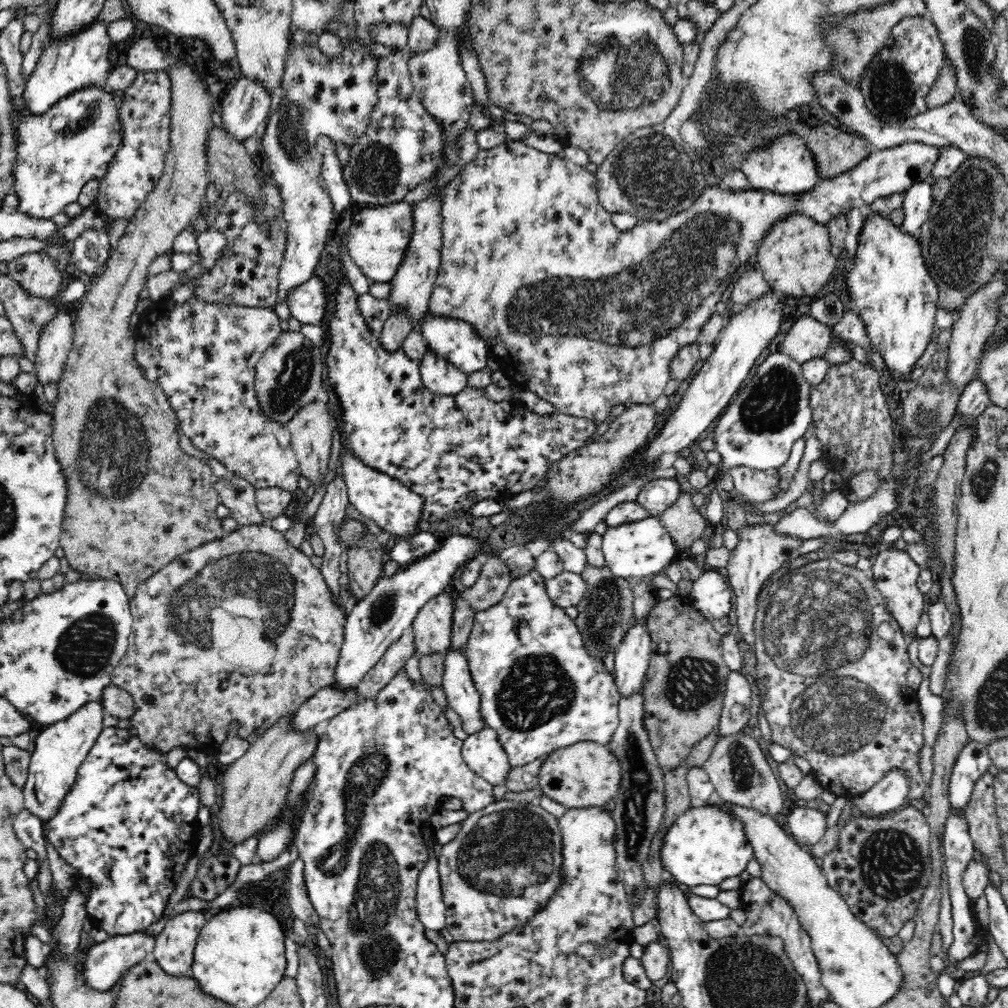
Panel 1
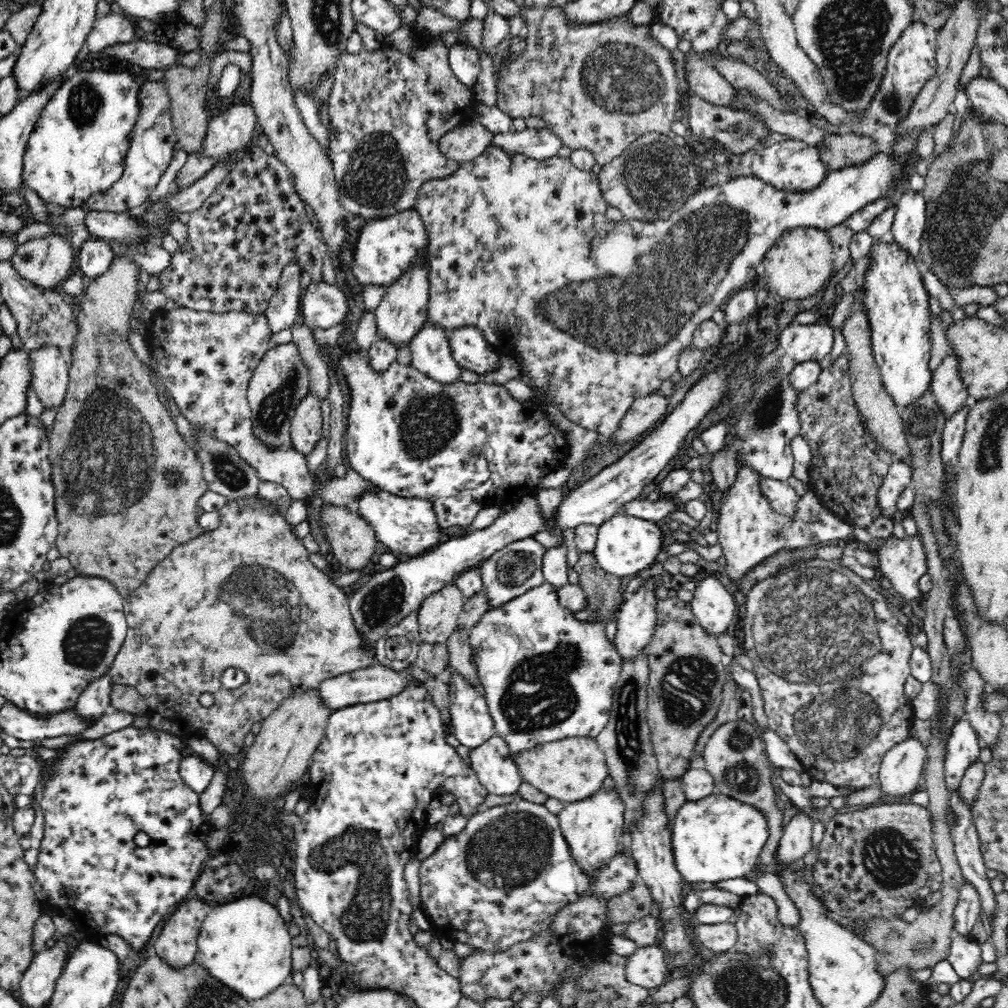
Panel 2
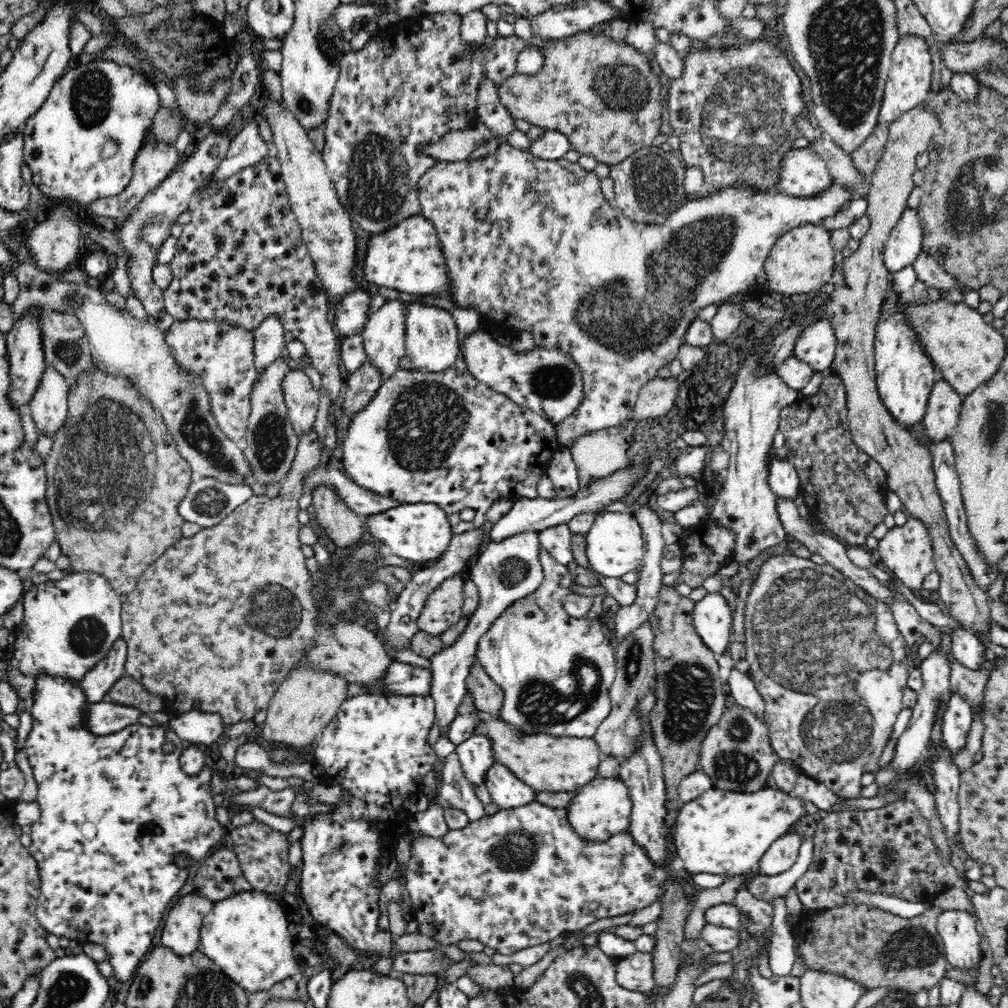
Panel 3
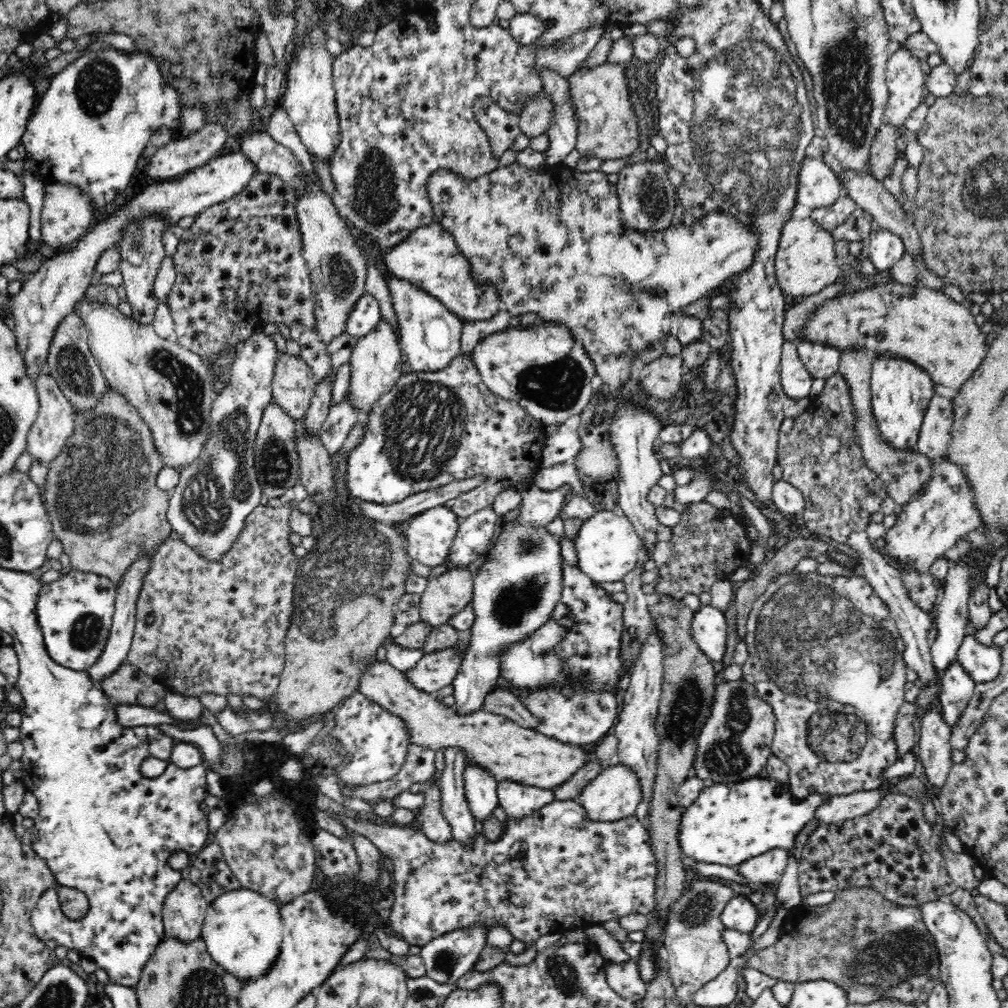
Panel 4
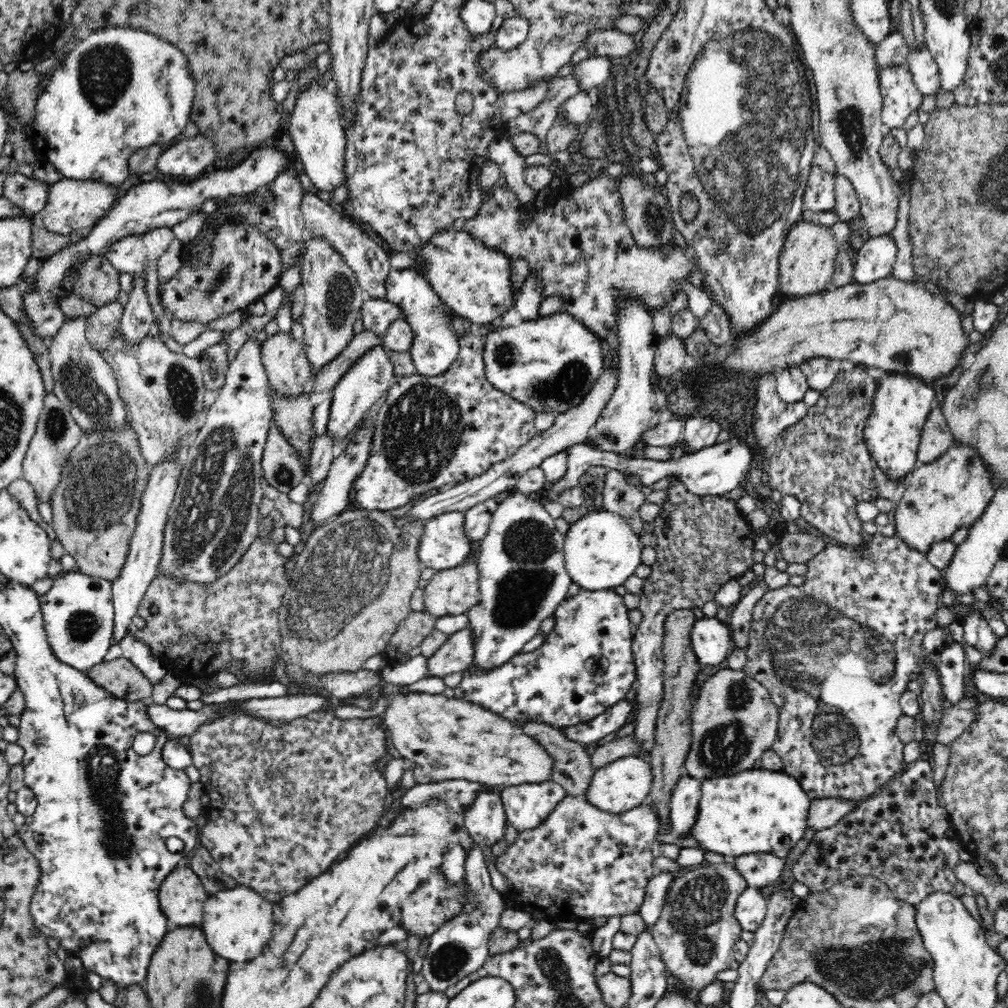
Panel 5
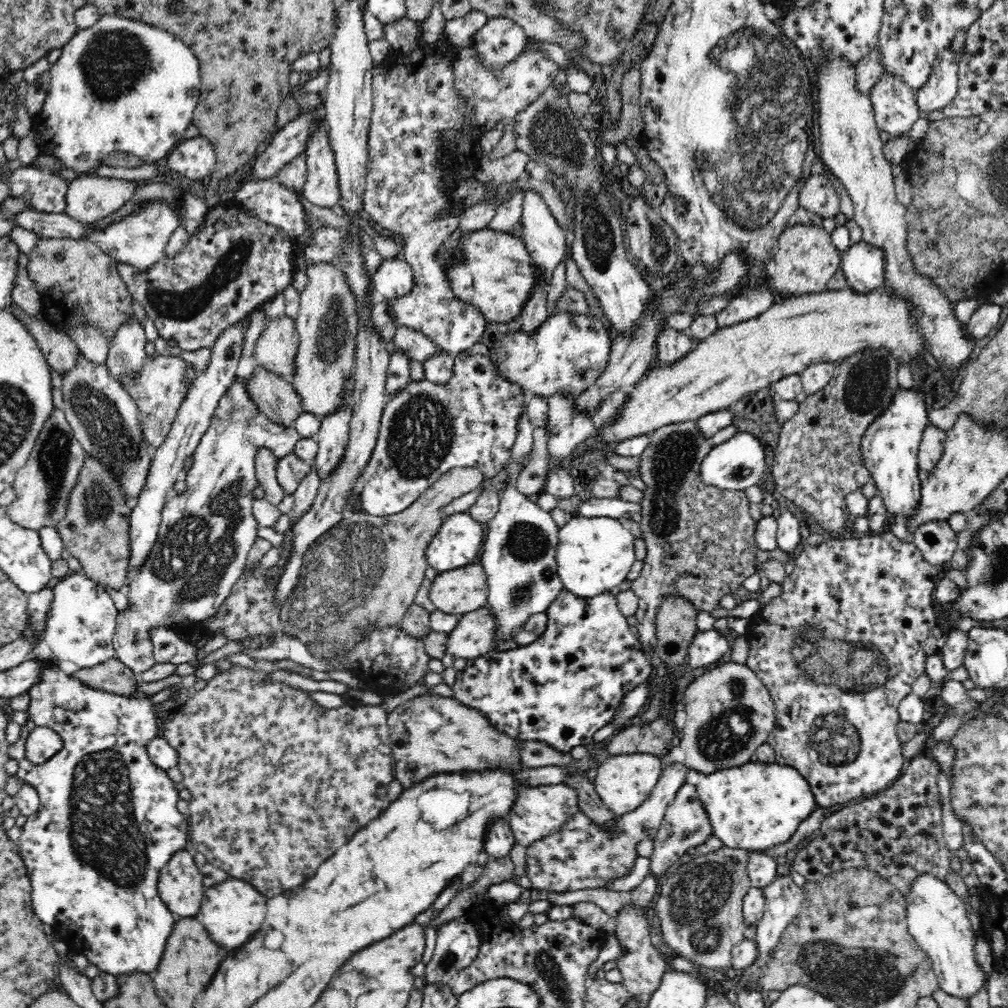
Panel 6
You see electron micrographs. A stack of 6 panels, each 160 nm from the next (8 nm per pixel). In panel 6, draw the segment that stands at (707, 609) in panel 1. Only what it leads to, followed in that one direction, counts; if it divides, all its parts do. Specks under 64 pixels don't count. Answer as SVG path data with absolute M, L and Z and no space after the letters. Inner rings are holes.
M716 630L708 632L698 631L693 635L687 655L687 666L690 668L704 668L718 662L722 656L728 654L730 644L725 636Z

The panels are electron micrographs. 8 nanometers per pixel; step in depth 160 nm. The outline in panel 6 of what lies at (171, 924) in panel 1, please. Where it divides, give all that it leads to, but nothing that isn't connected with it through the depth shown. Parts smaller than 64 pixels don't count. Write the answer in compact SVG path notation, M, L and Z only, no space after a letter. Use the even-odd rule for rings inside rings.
M191 849L178 850L170 858L161 870L157 891L177 918L196 917L205 886Z

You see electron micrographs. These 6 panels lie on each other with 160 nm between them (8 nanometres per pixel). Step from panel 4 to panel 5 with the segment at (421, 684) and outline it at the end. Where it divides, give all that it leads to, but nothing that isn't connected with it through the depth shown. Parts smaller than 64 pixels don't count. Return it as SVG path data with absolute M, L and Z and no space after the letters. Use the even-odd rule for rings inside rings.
M470 626L448 635L447 642L436 650L432 658L426 660L425 676L442 678L451 672L470 669L474 663L475 650L473 630Z

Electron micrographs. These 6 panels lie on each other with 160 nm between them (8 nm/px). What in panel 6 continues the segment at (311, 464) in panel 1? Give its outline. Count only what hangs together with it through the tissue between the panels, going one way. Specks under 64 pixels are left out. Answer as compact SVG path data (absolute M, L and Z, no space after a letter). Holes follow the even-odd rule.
M285 313L267 320L252 354L257 365L287 380L291 378L298 344L299 334L295 329L295 320Z

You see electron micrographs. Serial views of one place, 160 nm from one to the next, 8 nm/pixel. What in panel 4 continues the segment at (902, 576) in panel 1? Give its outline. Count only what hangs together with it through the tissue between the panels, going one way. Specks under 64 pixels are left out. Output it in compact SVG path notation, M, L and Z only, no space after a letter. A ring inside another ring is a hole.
M947 457L934 460L930 480L902 506L901 512L896 516L895 524L887 530L885 550L888 553L887 556L892 558L891 563L899 562L903 568L913 566L916 570L929 570L936 558L944 555L948 548L957 544L968 532L983 526L981 514L973 496L969 480L959 464Z

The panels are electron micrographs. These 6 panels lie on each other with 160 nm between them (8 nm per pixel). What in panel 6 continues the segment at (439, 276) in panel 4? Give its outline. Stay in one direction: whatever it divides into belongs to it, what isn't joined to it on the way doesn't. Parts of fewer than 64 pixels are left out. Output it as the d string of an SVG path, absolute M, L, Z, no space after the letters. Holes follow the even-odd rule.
M486 228L462 238L458 249L459 261L448 274L450 286L459 300L476 305L488 321L508 322L520 318L531 294L538 287L547 292L551 284L550 280L543 282L539 278L539 268L533 264L522 236Z

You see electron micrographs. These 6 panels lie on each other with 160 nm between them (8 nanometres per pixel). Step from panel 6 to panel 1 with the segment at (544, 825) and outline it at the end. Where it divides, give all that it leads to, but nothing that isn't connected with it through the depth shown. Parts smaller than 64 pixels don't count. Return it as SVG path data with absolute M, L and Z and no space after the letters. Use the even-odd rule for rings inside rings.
M494 729L468 735L461 750L464 762L492 786L504 785L513 767Z

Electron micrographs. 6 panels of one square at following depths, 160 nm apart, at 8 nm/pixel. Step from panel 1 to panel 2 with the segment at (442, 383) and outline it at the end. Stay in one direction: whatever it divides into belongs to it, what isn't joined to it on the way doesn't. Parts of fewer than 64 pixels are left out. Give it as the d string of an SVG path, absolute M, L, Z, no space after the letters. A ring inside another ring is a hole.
M427 319L409 342L411 365L446 385L460 379L461 366L454 360L449 343L449 331Z

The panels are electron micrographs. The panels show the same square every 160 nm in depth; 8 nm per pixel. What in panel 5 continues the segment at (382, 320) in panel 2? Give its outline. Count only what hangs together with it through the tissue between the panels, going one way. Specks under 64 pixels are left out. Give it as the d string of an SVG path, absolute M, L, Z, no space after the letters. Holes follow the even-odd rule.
M383 345L375 346L369 350L350 367L350 370L346 371L346 374L333 388L330 414L328 414L328 422L326 422L326 436L334 441L336 450L336 446L354 431L356 424L362 420L362 416L371 408L372 404L393 386L395 378L394 368Z

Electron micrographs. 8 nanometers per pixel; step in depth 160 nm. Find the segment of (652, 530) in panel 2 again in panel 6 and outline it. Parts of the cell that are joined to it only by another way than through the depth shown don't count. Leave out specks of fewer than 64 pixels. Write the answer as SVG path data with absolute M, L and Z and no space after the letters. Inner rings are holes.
M572 517L558 530L558 546L556 548L556 571L565 590L578 598L593 598L609 592L620 583L627 580L626 574L630 572L636 554L634 553L635 536L631 530L624 528L619 519L598 517L584 518Z

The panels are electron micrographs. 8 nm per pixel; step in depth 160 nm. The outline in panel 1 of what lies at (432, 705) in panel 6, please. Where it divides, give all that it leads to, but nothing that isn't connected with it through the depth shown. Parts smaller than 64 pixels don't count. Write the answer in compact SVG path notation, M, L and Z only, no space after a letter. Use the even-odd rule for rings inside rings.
M269 522L238 525L238 528L228 535L204 542L202 546L197 546L177 556L138 586L134 597L129 600L129 608L133 619L129 649L118 662L118 666L114 666L111 684L129 692L135 702L136 714L130 718L131 732L138 735L146 746L164 753L172 750L174 746L185 749L198 747L206 748L211 756L216 748L228 738L228 730L233 723L240 725L236 734L241 740L245 740L254 733L254 729L260 727L268 729L278 720L292 715L318 690L334 682L336 665L340 660L340 652L345 642L347 615L338 599L332 595L321 569L314 567L310 556L306 555L300 547L291 545L284 537L284 533L274 529ZM586 740L547 753L538 766L538 784L544 795L567 809L604 806L610 798L616 797L620 774L620 763L607 745Z

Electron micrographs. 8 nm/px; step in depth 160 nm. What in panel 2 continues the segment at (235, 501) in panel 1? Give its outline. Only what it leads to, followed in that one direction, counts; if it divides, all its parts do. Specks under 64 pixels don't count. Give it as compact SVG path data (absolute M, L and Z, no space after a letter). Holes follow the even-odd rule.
M189 424L189 430L194 438L190 446L196 452L196 457L202 465L202 474L210 490L225 496L228 501L246 498L246 496L257 496L261 478L258 476L257 470L248 464L233 446L216 438L213 431L205 426Z

